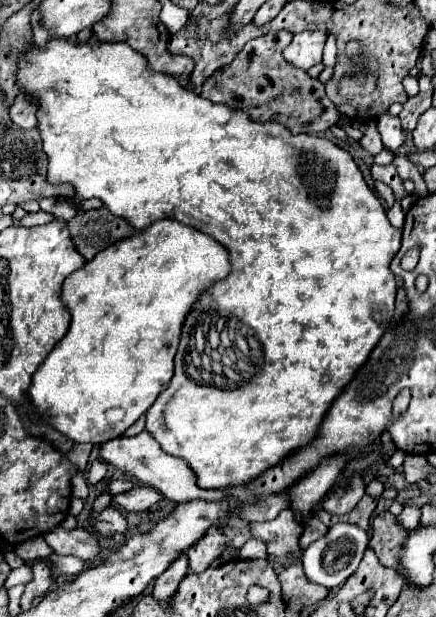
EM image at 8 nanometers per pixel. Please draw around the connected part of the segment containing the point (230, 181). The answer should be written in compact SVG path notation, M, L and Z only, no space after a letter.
M51 37L45 49L31 47L17 59L17 87L37 105L37 129L41 129L43 151L49 159L47 181L55 185L73 185L75 201L91 197L101 199L115 217L127 219L135 231L147 229L151 223L159 219L175 219L211 235L229 251L231 273L227 275L227 279L213 283L211 289L207 289L205 295L193 303L191 311L183 321L179 347L175 355L175 391L161 409L163 425L145 427L151 433L151 437L157 439L165 453L187 461L201 489L227 489L239 483L247 483L259 477L267 467L275 467L295 449L315 439L319 425L327 409L331 407L333 399L353 379L355 371L367 361L375 343L389 327L395 311L395 277L389 269L389 263L401 247L401 231L389 223L381 201L363 181L363 175L355 165L353 157L325 137L307 133L293 135L287 127L279 123L253 121L243 111L235 111L227 105L215 105L195 95L193 91L183 89L173 75L151 71L143 55L127 47L127 43L79 43L69 37Z

